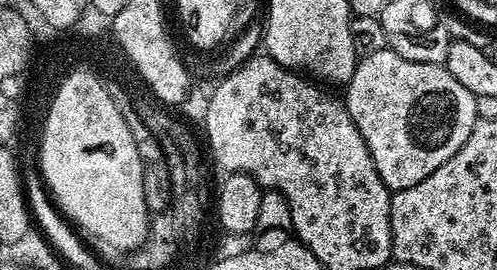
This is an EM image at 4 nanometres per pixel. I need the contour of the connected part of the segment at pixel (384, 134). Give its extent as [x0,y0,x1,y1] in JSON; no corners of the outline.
[344,49,479,192]

